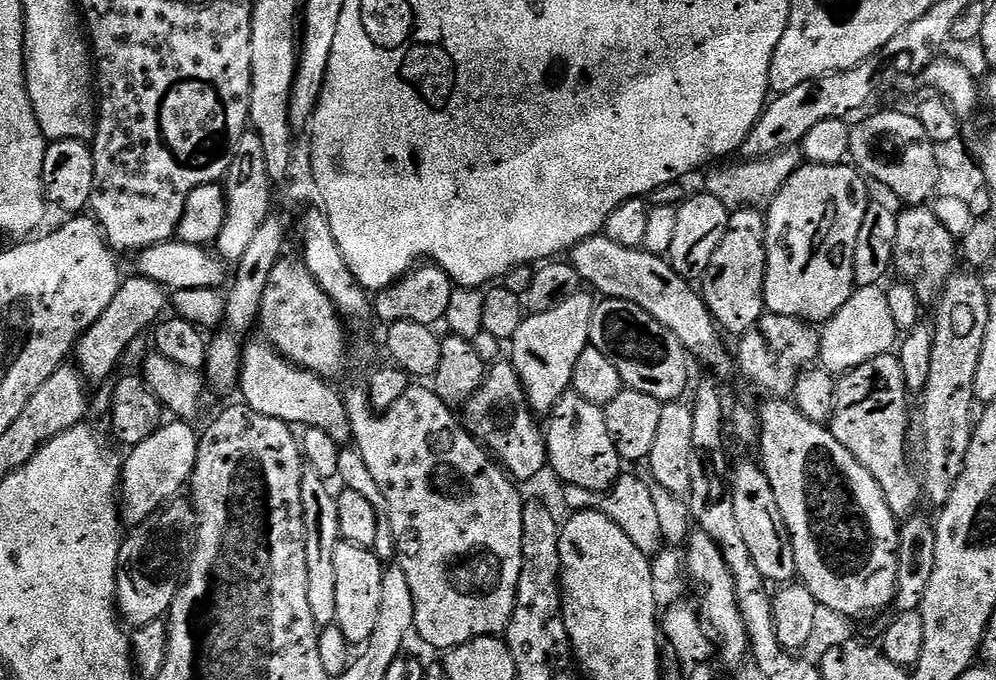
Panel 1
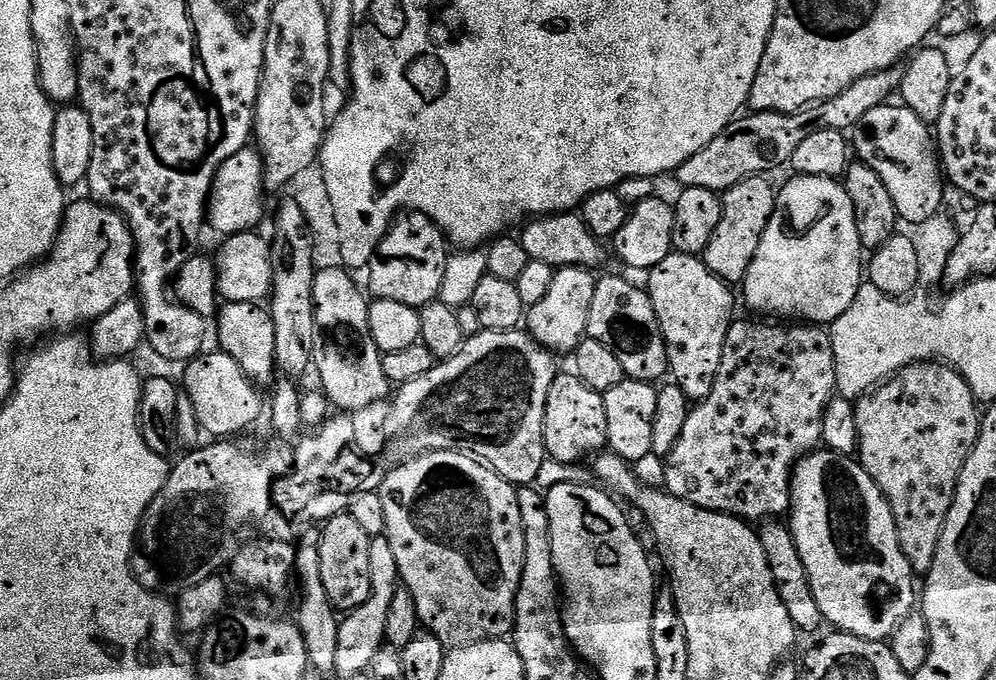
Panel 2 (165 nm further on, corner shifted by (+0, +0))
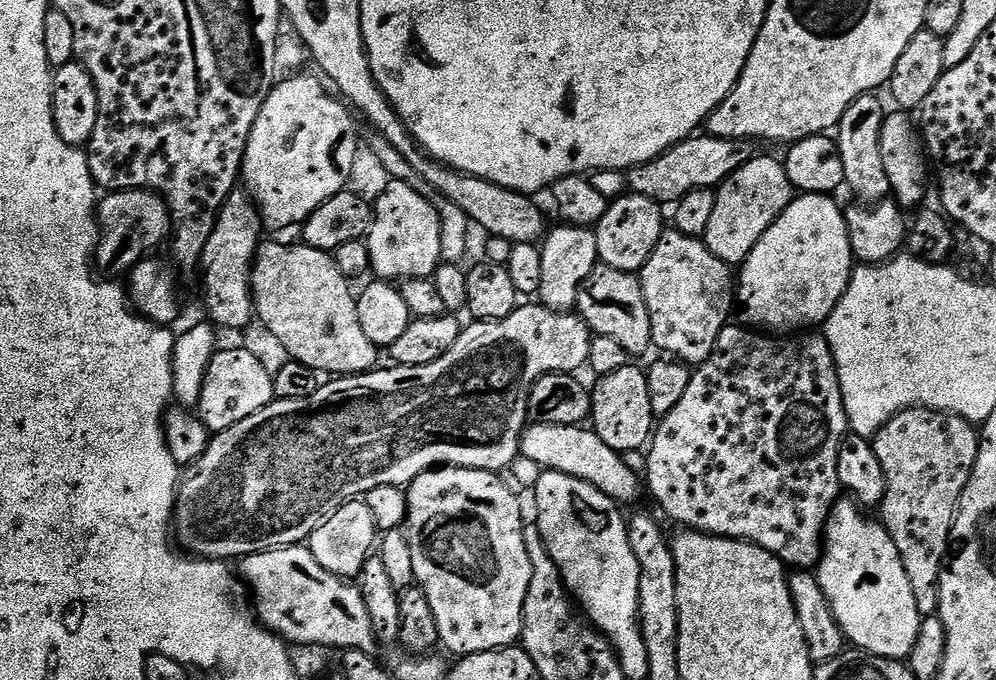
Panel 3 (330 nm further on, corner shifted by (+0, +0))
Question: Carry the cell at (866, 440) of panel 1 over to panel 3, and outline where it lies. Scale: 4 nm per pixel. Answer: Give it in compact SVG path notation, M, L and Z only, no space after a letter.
M917 406L915 408L906 408L894 418L890 418L890 422L886 422L886 426L882 426L882 430L876 433L872 440L872 449L874 454L878 454L878 462L882 462L882 474L886 478L886 486L888 487L884 492L884 503L879 505L878 508L878 513L880 512L881 516L879 516L879 519L882 521L884 529L890 534L890 538L894 538L894 546L898 546L898 554L902 558L902 566L906 570L906 578L910 578L910 590L914 594L914 602L918 602L918 610L921 617L937 615L940 607L940 572L944 568L944 561L947 560L950 551L952 523L956 520L956 509L960 506L964 487L970 478L974 462L978 458L980 432L969 420L964 420L960 416L953 416L951 412L936 412L932 408Z

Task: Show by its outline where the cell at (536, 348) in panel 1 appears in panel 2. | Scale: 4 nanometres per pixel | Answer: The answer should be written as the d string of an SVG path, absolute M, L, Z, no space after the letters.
M557 268L550 290L526 312L526 331L536 343L553 354L575 353L588 330L590 302L594 302L597 277L586 268Z

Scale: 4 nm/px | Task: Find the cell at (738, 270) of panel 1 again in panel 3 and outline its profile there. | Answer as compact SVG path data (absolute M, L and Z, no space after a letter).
M756 154L750 162L727 176L724 183L715 189L715 194L714 215L702 239L710 254L717 256L723 264L740 266L750 250L758 246L758 238L762 238L762 234L766 234L766 230L770 230L772 223L780 217L782 210L786 210L794 198L794 189L779 159Z

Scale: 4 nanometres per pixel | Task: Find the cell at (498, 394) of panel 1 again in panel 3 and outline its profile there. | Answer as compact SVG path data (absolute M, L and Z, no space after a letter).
M539 302L521 303L514 310L514 314L510 314L501 320L478 320L469 323L469 325L469 328L467 325L467 327L461 331L458 342L454 342L454 346L450 346L450 350L446 350L446 354L442 354L442 358L438 358L426 366L406 366L405 368L401 368L399 366L387 366L388 368L382 369L383 367L381 367L379 370L373 370L371 372L344 374L339 378L329 379L332 380L329 382L329 384L326 384L326 382L321 383L316 393L310 394L309 397L302 398L301 400L273 399L272 403L268 404L262 410L258 410L254 414L250 414L250 418L242 418L242 422L238 422L226 430L215 433L215 435L209 439L206 450L202 454L202 458L198 458L195 462L193 462L193 464L187 465L187 467L183 469L182 475L180 477L180 482L176 490L176 510L174 513L174 536L178 541L178 544L178 539L180 539L181 545L179 544L179 547L183 549L185 553L191 554L196 558L232 562L232 559L235 561L237 558L243 558L249 556L250 554L258 554L259 552L265 552L266 550L274 550L275 548L289 548L295 544L304 544L308 537L311 536L312 531L314 531L314 529L318 527L318 525L324 521L324 519L328 517L331 512L338 510L343 504L348 503L350 500L363 498L370 490L378 490L378 486L398 486L399 488L404 488L405 486L411 484L413 480L417 480L417 478L424 472L431 472L441 466L451 466L453 468L473 468L474 470L494 472L497 474L508 470L517 456L520 455L520 438L523 436L524 429L530 420L528 415L528 395L530 395L532 392L532 387L534 387L536 382L543 376L548 376L552 372L566 372L569 374L579 373L579 368L581 367L583 369L588 363L588 355L590 354L590 342L592 341L592 336L590 335L590 329L588 325L580 319L579 315L569 314L567 312L552 312L550 309L545 308L544 305Z

